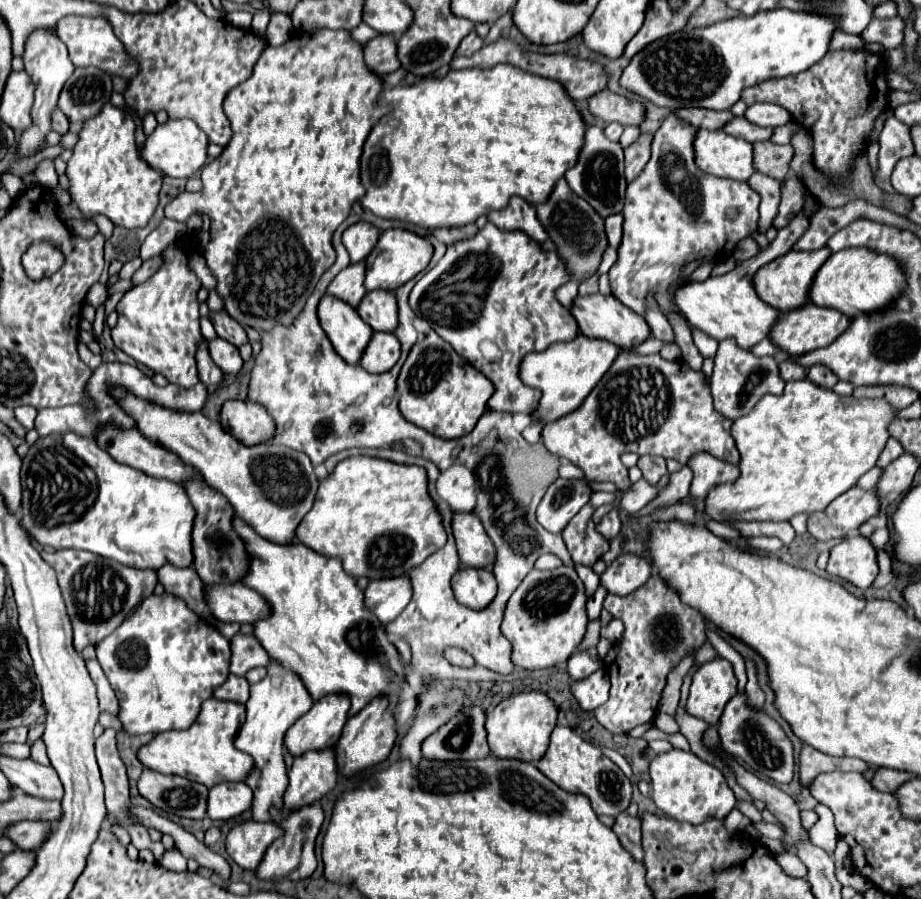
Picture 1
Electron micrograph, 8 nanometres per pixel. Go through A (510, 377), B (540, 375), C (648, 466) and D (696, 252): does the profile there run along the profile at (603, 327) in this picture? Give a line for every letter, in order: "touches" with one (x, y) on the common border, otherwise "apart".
A: touches (575, 319)
B: touches (603, 339)
C: apart
D: touches (627, 305)

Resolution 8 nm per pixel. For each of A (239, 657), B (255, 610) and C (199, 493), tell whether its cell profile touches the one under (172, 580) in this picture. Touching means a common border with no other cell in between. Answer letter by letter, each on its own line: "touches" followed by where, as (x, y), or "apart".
A: apart
B: touches (206, 602)
C: touches (198, 575)

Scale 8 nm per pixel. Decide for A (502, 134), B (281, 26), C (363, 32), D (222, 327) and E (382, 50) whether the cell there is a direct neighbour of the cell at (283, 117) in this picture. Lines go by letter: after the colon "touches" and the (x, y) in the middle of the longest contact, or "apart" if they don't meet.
A: touches (360, 165)
B: touches (282, 44)
C: touches (354, 39)
D: touches (233, 318)
E: touches (365, 63)

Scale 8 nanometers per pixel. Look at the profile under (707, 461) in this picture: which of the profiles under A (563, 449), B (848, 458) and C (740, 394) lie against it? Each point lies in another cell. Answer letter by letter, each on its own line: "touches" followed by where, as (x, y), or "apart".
A: touches (712, 455)
B: touches (723, 483)
C: apart

